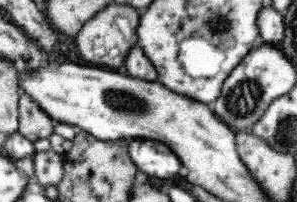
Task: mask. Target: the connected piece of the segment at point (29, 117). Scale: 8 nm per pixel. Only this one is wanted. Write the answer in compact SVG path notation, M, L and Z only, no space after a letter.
M20 93L18 98L18 133L30 141L47 138L55 124L50 116L27 94Z

